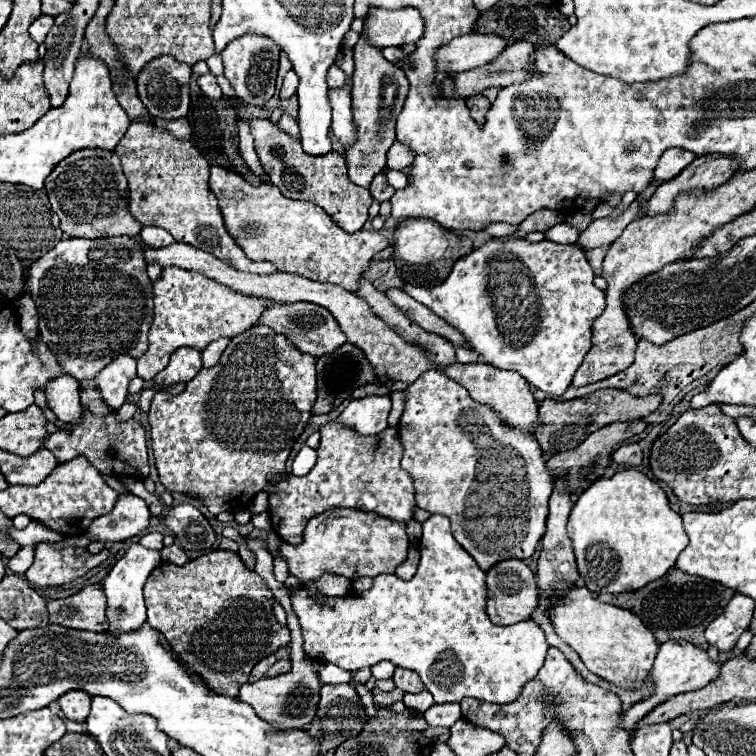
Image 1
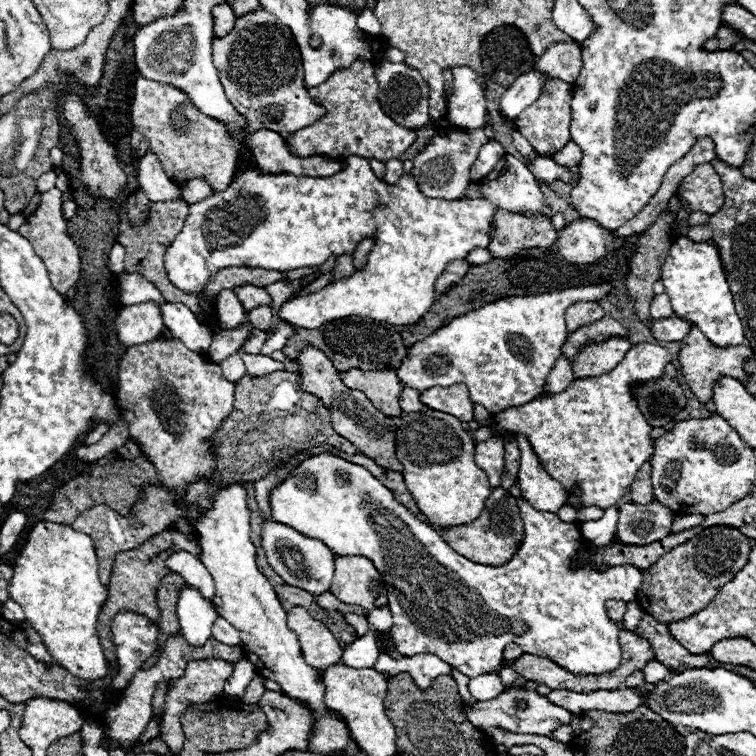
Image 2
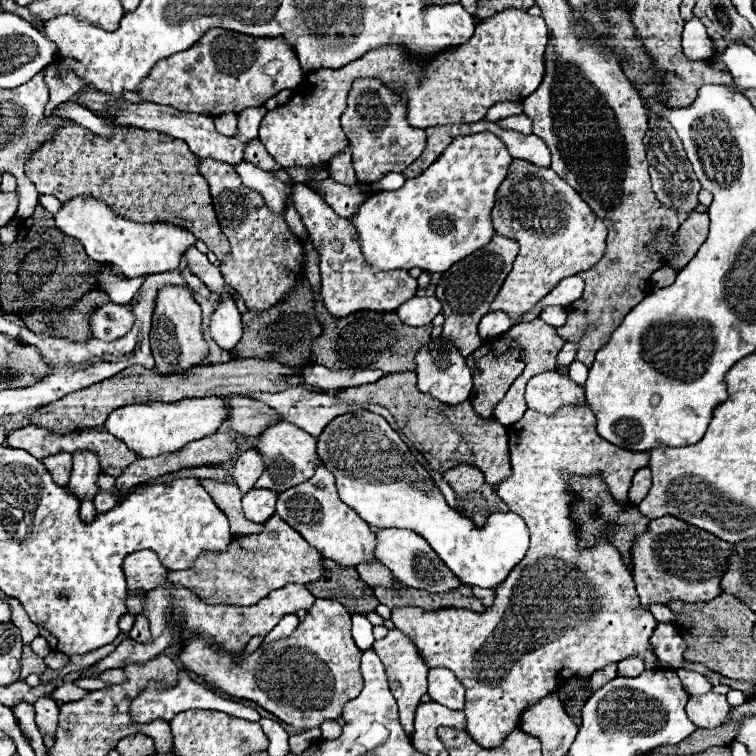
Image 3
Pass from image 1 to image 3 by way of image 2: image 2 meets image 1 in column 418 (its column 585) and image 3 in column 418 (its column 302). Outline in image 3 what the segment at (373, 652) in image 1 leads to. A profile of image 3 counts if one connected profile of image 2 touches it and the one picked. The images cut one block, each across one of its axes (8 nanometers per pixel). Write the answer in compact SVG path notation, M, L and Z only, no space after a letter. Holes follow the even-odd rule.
M358 410L354 414L344 414L334 418L328 428L318 438L318 456L320 462L336 476L336 486L340 498L358 512L358 516L368 522L370 528L408 528L428 540L428 544L436 550L436 554L446 562L446 566L464 580L468 586L484 586L496 588L506 580L516 562L520 562L528 550L528 528L526 522L514 512L494 512L488 516L484 526L474 526L472 520L466 520L458 510L446 504L444 494L434 484L432 476L426 472L422 464L414 458L402 438L390 428L390 424L372 412Z

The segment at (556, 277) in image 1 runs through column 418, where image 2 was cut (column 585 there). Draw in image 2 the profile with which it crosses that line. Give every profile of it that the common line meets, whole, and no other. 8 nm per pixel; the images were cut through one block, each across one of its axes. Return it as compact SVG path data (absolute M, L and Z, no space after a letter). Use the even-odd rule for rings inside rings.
M612 284L598 286L580 286L568 288L560 292L536 294L536 296L508 296L496 300L494 304L486 304L478 308L478 312L468 312L466 316L458 316L446 328L430 334L422 344L414 344L408 348L408 356L402 366L396 370L402 384L424 392L434 384L466 384L470 390L470 400L474 404L482 404L490 414L498 414L510 406L522 406L536 398L546 396L542 392L544 382L560 356L560 350L568 338L566 330L566 310L576 302L600 302L610 296L614 290Z

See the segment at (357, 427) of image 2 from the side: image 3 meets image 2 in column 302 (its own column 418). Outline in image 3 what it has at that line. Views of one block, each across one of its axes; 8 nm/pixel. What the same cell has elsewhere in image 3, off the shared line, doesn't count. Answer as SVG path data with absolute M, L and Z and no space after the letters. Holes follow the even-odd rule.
M432 338L424 344L416 354L416 376L418 376L418 390L434 396L442 404L462 404L468 400L472 390L472 370L466 364L466 358L458 352L458 348L446 338Z

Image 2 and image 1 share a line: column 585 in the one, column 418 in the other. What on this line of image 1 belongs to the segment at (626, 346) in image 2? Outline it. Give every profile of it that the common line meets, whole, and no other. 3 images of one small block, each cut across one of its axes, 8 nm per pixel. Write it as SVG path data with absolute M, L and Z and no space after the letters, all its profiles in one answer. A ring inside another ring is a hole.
M142 244L142 252L144 252L144 260L146 264L160 264L162 268L170 268L170 266L178 266L190 272L200 272L236 292L248 294L248 296L256 296L256 298L266 298L266 300L274 300L274 302L312 302L312 304L320 304L322 308L326 308L340 324L342 332L346 334L348 342L356 348L360 348L364 352L364 356L370 360L372 368L376 370L378 380L390 390L404 390L408 388L418 376L422 376L428 368L430 368L430 360L424 356L424 352L420 348L416 348L414 344L404 342L384 320L380 320L370 308L368 304L364 304L364 300L360 300L360 296L356 296L354 292L348 292L340 286L328 284L328 282L314 282L302 276L292 276L288 272L274 272L274 274L246 274L246 272L236 272L234 268L228 268L228 264L224 264L222 260L218 260L216 256L212 256L210 252L198 250L190 244L170 244L168 248L150 248L146 244Z

